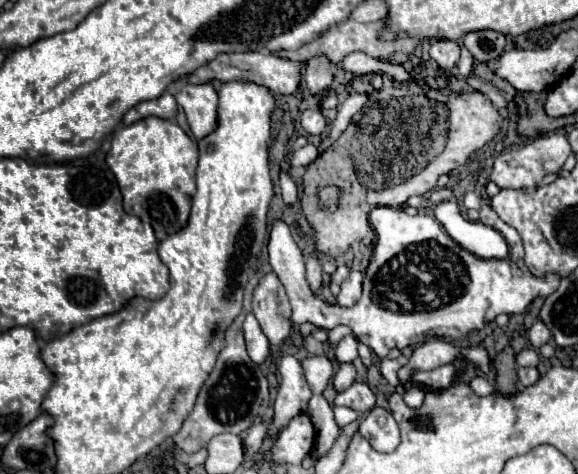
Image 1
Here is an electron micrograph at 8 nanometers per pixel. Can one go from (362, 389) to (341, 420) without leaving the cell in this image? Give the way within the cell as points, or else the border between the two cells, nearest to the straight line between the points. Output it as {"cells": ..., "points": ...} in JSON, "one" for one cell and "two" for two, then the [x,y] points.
{"cells":"two","points":[[333,407],[351,408],[352,410],[355,410],[360,416]]}

